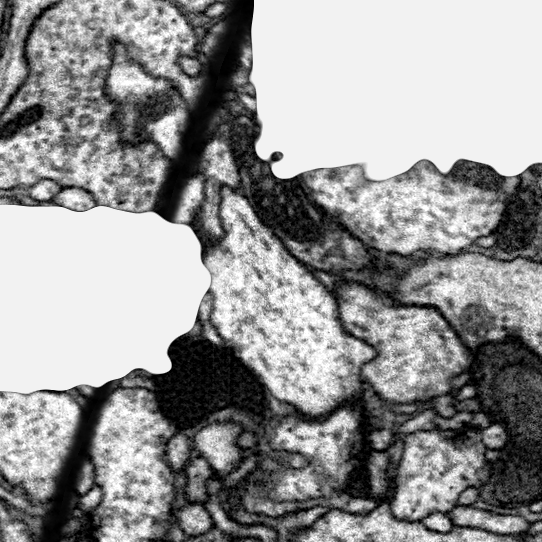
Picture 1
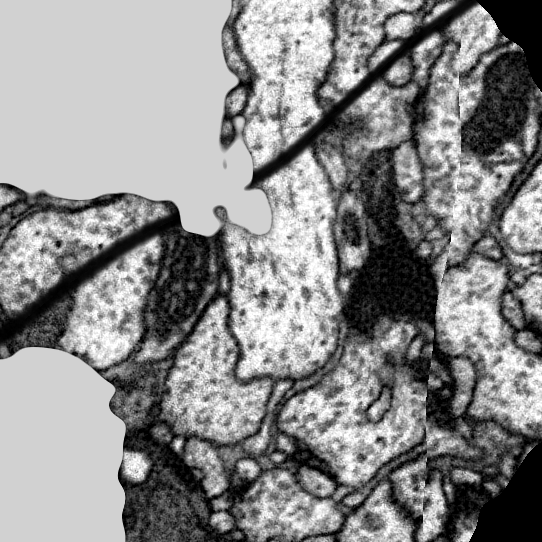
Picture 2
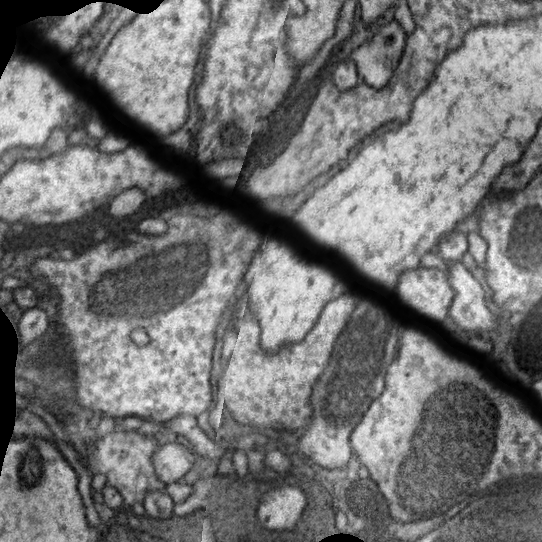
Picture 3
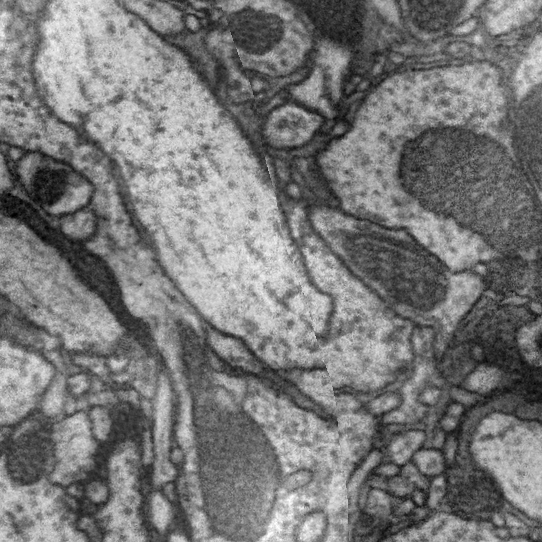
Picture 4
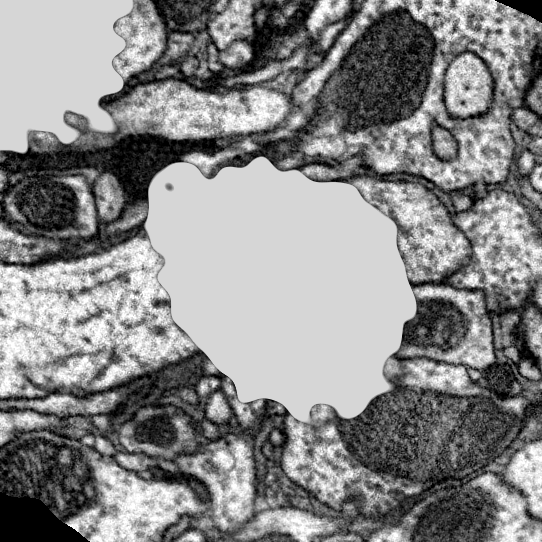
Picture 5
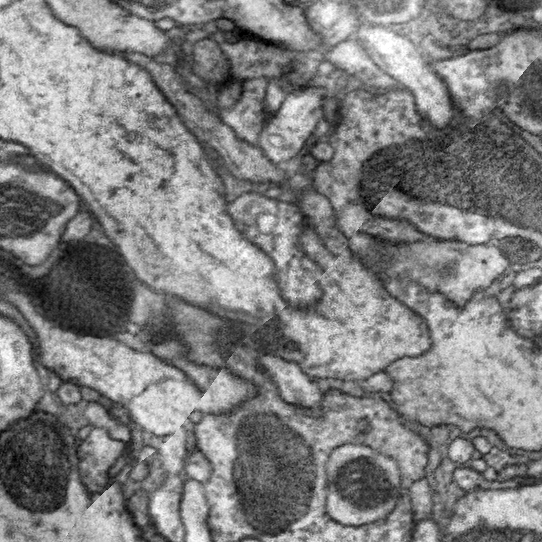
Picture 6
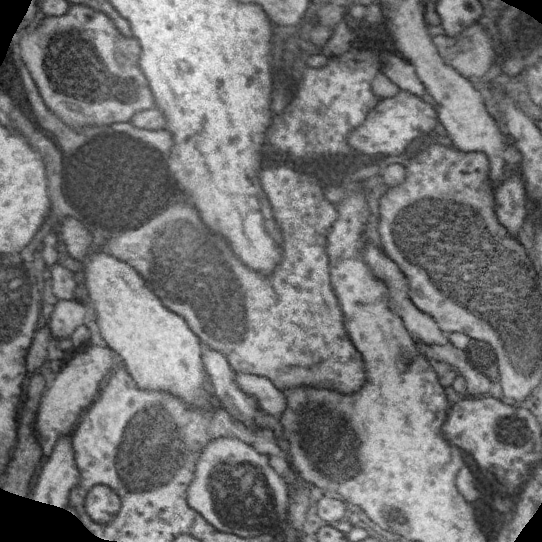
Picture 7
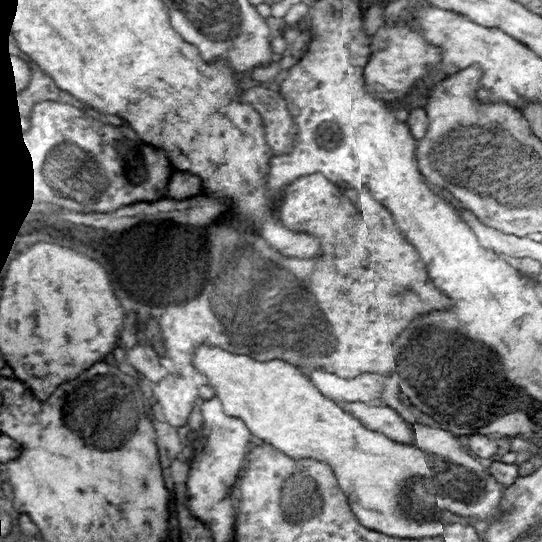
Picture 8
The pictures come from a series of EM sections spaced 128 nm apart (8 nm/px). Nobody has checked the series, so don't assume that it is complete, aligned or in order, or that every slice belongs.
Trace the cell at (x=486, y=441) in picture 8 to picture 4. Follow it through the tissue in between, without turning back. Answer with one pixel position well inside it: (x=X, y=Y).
(x=430, y=462)

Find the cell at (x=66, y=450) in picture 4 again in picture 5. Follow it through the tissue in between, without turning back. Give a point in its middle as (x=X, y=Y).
(x=236, y=21)

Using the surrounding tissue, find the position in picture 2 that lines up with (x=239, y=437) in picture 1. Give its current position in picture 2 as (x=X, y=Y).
(x=395, y=363)

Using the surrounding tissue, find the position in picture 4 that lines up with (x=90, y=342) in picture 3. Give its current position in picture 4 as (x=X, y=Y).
(x=282, y=532)

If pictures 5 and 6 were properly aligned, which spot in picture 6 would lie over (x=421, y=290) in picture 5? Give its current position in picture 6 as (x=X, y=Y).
(x=409, y=289)

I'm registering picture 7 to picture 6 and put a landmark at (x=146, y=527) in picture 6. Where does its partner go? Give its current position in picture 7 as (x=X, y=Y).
(x=23, y=429)

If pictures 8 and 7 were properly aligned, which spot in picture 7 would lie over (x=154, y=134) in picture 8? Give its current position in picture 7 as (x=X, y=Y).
(x=161, y=60)

